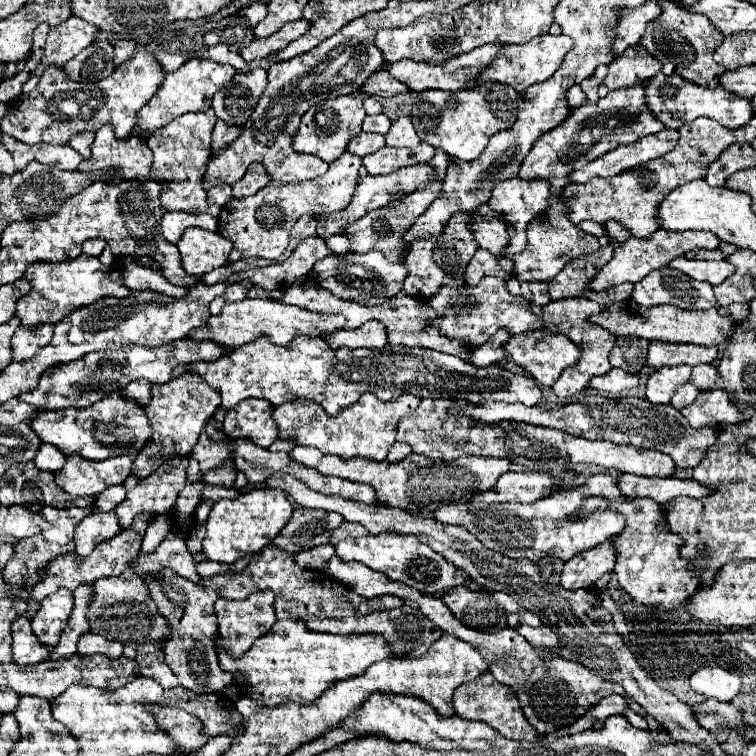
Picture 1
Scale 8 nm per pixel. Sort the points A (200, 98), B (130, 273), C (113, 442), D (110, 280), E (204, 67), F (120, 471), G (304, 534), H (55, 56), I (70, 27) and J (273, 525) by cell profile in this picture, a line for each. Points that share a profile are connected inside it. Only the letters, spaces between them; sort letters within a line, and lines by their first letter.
A E
B
C
D
F
G
H I
J

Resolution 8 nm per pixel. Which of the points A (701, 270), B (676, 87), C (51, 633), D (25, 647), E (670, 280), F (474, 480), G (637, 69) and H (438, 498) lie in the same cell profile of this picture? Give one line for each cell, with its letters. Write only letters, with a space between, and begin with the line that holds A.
A
B
C
D
E
F H
G

